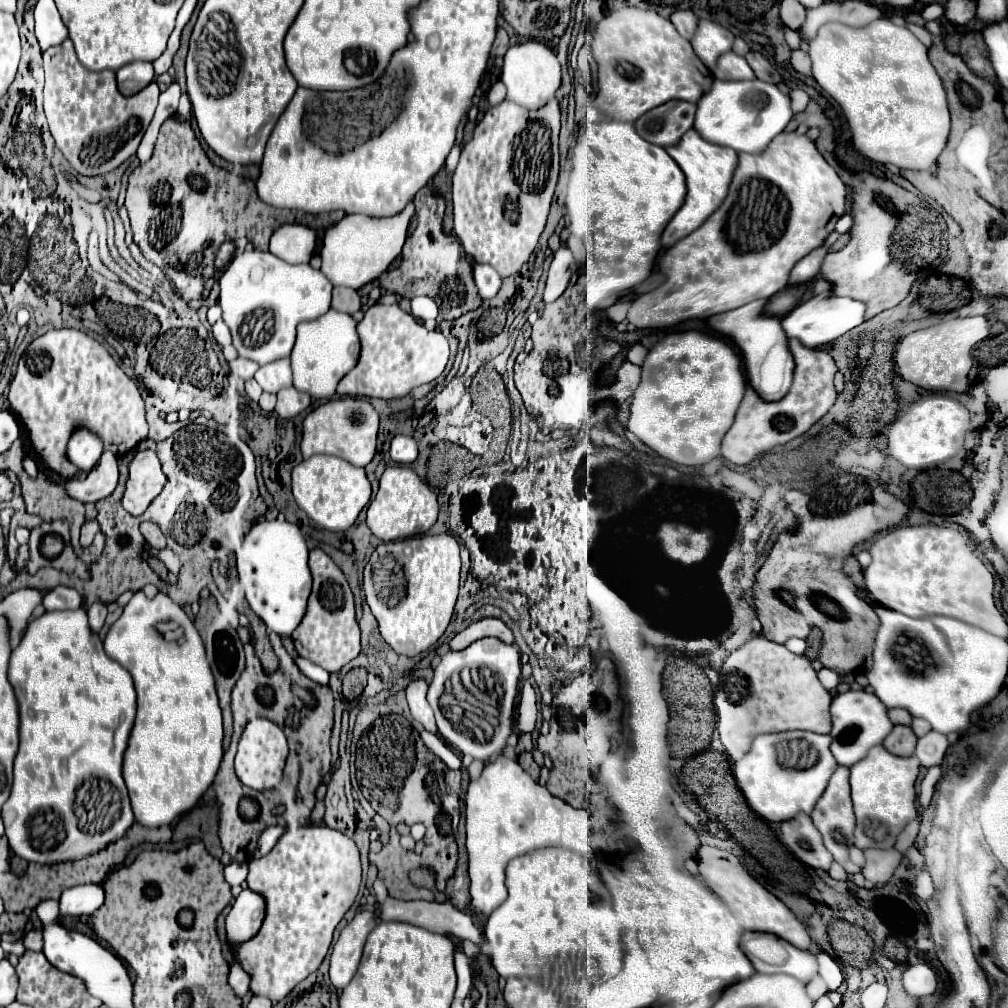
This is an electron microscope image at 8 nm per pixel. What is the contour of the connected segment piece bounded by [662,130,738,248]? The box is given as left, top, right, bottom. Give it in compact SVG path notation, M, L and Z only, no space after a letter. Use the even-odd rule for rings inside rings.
M688 130L682 136L682 142L666 148L666 152L682 168L682 172L686 174L686 184L688 184L688 194L686 194L684 206L668 222L668 226L662 234L662 246L670 248L670 246L674 246L674 242L678 242L686 234L694 232L724 202L724 198L728 194L728 186L734 176L734 170L738 166L738 154L732 148L724 148L724 146L716 146L716 144L706 142L704 138L700 138L700 134L696 130Z

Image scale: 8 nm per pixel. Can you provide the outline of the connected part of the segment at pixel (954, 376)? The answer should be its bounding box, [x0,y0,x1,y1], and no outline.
[894,316,990,392]

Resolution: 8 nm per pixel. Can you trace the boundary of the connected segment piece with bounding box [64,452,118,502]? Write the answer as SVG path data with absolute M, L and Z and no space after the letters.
M104 452L86 480L68 480L64 484L64 488L66 488L68 496L74 500L98 502L116 488L116 482L118 482L116 456L110 452Z

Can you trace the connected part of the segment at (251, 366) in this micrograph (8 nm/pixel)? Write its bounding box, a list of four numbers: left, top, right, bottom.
[230,358,260,380]

